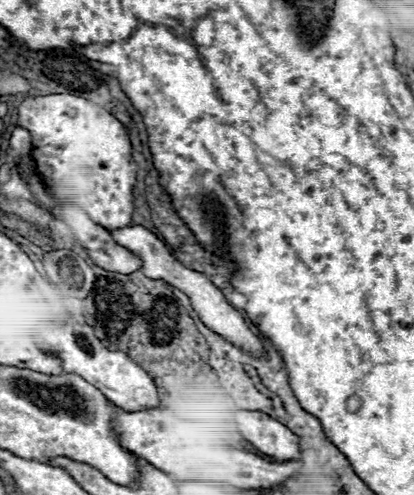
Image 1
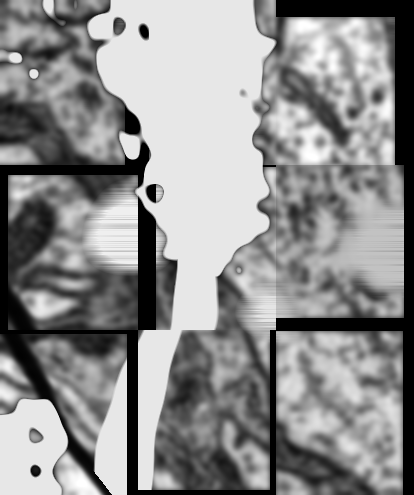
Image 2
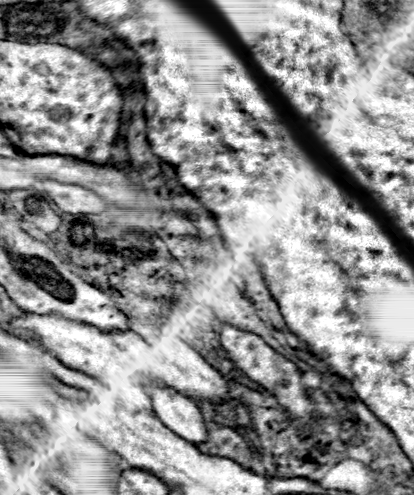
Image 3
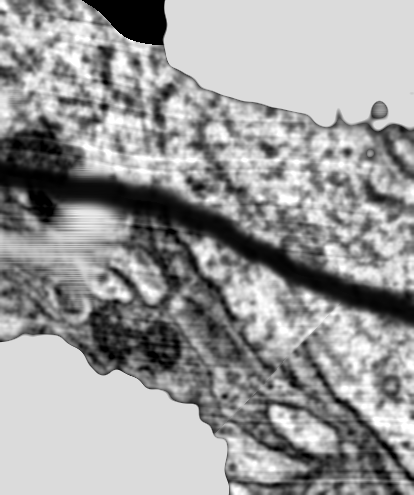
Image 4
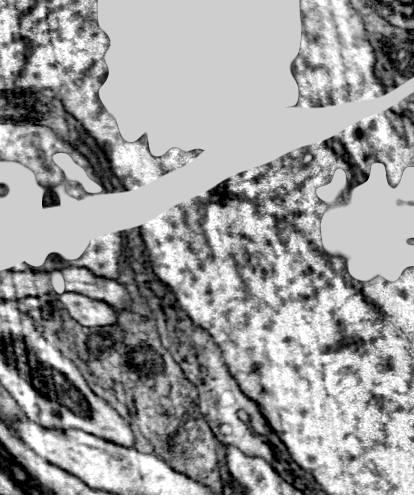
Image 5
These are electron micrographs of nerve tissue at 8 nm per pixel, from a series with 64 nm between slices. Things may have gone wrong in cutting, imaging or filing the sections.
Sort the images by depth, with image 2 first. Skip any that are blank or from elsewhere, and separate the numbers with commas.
2, 5, 3, 4, 1

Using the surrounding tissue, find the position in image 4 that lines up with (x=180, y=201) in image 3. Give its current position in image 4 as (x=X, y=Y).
(x=197, y=294)

